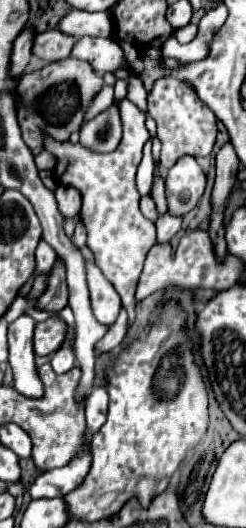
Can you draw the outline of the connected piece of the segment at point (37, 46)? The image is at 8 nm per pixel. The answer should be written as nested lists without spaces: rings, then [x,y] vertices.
[[[47,30],[33,38],[33,56],[37,56],[43,62],[55,62],[67,58],[73,46],[75,46],[73,36],[67,36],[59,30]]]

